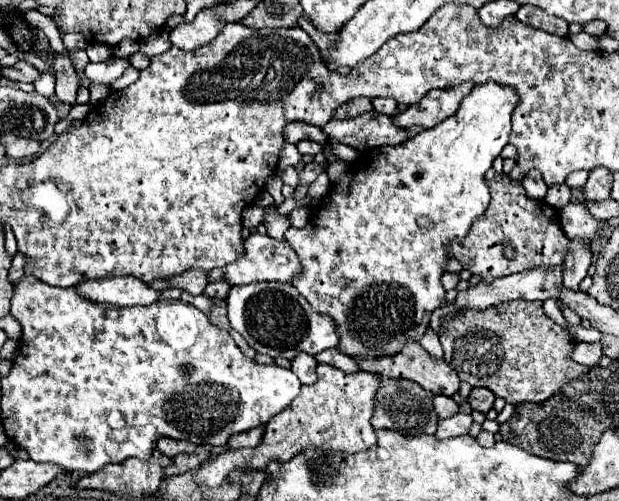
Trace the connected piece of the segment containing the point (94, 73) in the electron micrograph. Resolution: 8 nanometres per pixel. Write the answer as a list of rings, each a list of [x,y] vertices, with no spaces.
[[[111,56],[105,62],[97,62],[97,64],[89,62],[87,68],[85,68],[85,76],[89,80],[93,80],[93,82],[111,84],[113,80],[117,80],[125,72],[127,66],[129,66],[127,58],[115,58],[115,56]]]

